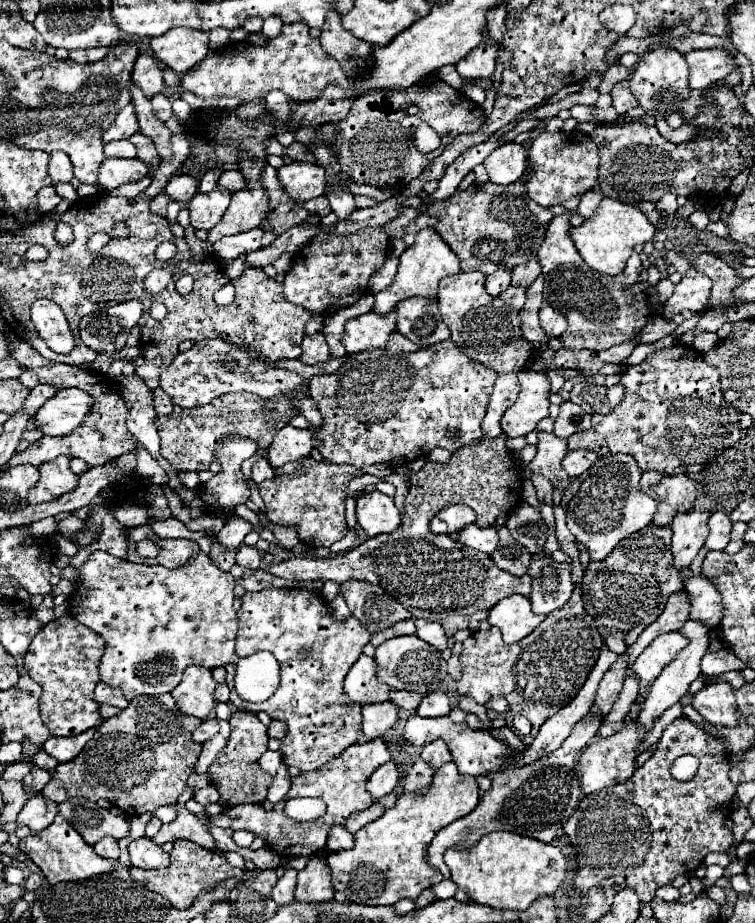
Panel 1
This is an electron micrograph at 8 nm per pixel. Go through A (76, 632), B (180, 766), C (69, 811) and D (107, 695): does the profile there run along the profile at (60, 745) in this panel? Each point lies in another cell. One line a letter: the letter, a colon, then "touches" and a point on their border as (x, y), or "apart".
A: touches (74, 735)
B: touches (81, 750)
C: apart
D: apart

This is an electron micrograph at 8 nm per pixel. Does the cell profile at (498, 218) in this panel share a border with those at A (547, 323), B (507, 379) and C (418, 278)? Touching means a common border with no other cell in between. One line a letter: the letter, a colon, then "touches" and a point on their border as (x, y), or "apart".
A: apart
B: touches (473, 270)
C: touches (449, 247)

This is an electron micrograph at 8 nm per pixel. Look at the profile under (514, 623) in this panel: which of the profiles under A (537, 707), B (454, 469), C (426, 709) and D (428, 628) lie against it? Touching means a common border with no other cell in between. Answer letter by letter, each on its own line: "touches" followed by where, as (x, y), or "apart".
A: touches (520, 639)
B: touches (506, 597)
C: apart
D: apart

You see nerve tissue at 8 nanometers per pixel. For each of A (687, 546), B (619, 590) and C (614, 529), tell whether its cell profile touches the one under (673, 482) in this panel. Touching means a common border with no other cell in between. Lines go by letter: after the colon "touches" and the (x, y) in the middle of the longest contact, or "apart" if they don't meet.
A: touches (680, 512)
B: touches (659, 524)
C: touches (655, 512)

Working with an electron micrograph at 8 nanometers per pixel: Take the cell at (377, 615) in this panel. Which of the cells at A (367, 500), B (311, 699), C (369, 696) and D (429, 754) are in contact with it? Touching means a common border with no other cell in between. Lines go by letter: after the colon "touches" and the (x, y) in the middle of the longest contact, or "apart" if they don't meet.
A: apart
B: touches (362, 625)
C: apart
D: apart

